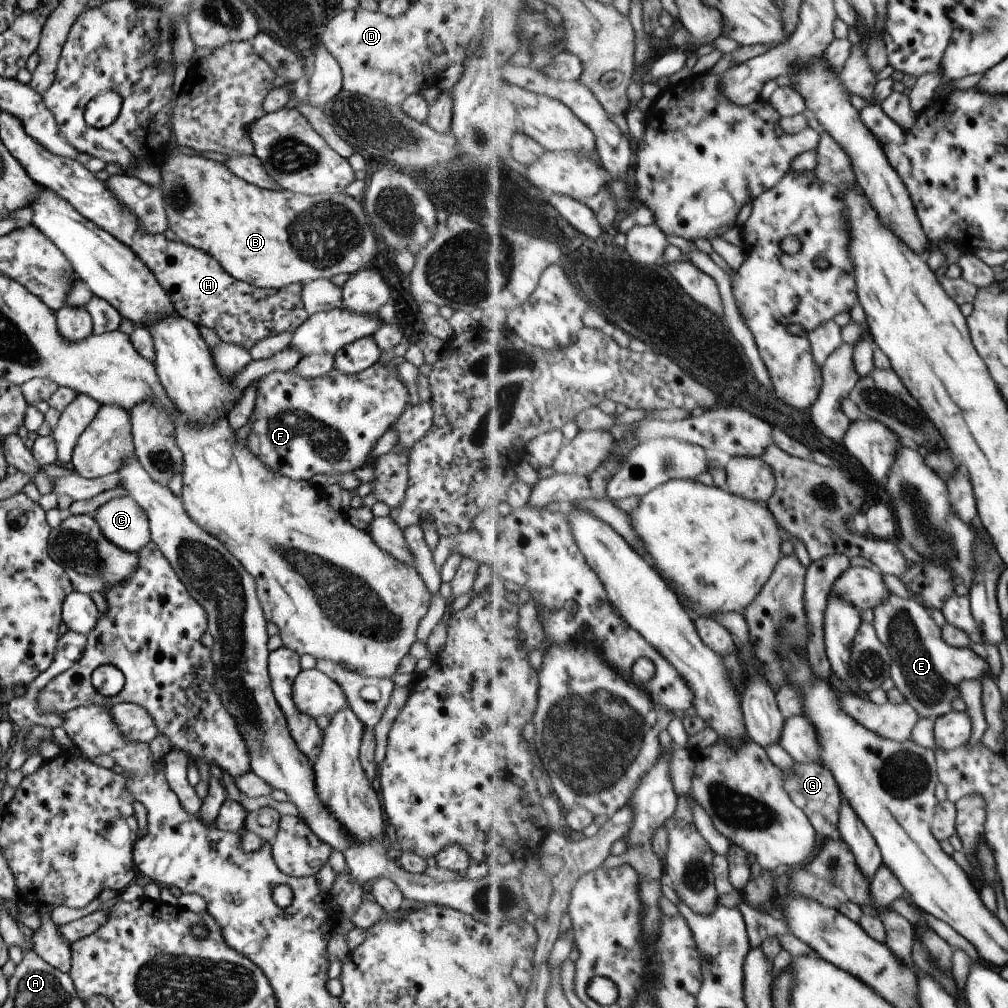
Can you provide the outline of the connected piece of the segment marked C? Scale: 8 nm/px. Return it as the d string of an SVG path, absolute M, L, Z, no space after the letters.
M129 496L114 498L98 507L96 523L102 535L115 546L130 553L149 543L150 530L141 507Z

